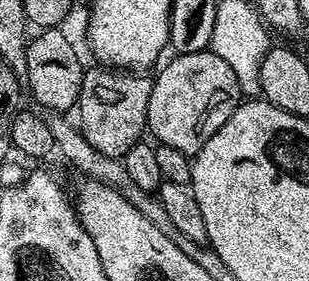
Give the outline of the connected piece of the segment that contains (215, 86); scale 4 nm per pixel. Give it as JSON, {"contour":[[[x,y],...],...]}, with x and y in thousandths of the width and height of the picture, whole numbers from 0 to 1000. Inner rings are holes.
{"contour":[[[670,174],[647,189],[563,196],[553,214],[553,224],[528,221],[524,256],[495,270],[492,331],[479,345],[472,466],[498,477],[521,520],[583,530],[583,544],[625,559],[647,544],[647,530],[660,530],[673,488],[686,488],[686,473],[699,473],[699,459],[712,459],[712,445],[751,416],[790,342],[764,288],[764,260],[751,260],[751,242],[715,203],[699,203],[693,181]]]}

